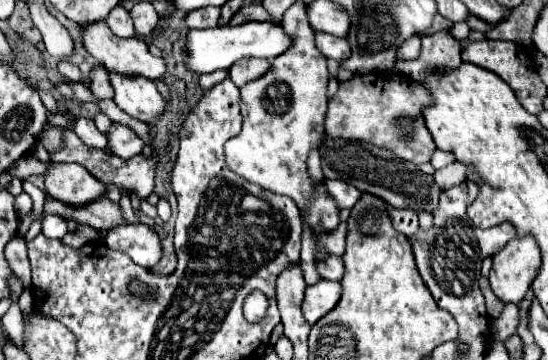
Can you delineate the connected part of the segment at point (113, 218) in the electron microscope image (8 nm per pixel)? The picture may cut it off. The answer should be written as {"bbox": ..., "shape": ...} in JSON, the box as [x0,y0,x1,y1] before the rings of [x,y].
{"bbox":[45,197,129,231],"shape":[[[47,197],[45,199],[45,213],[55,213],[61,217],[73,217],[79,223],[93,227],[95,231],[111,231],[119,225],[129,223],[121,213],[119,203],[113,203],[107,197],[97,199],[95,203],[89,203],[89,207],[67,207],[67,205]]]}

